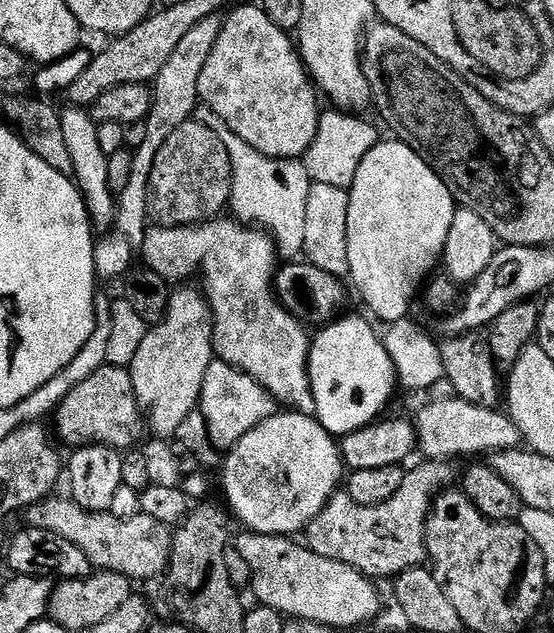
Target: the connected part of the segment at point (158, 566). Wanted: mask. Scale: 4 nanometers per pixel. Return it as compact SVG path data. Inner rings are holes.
M47 497L34 506L26 507L25 522L31 527L41 527L60 537L68 537L72 545L80 545L90 556L93 566L104 571L114 571L131 581L154 579L165 576L170 566L172 535L165 526L152 525L151 519L141 513L121 519L115 513L89 511L74 502L73 498L54 499Z

